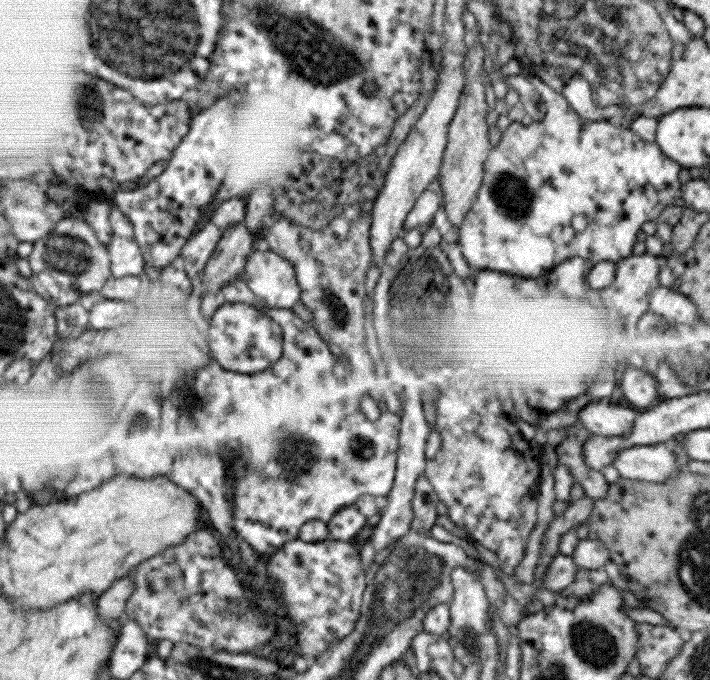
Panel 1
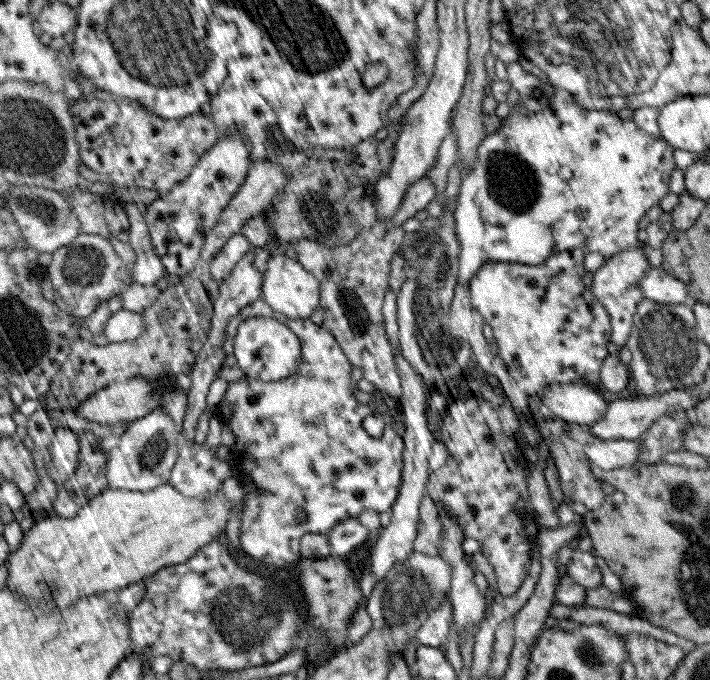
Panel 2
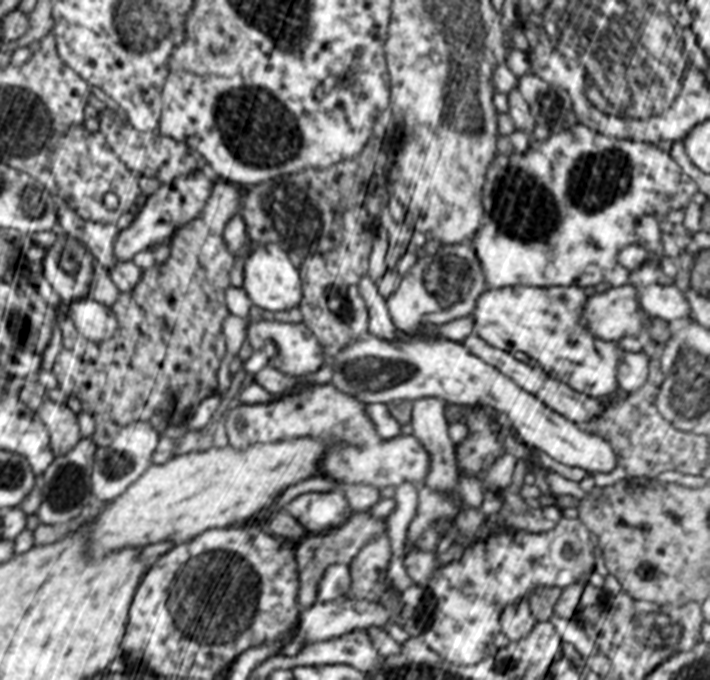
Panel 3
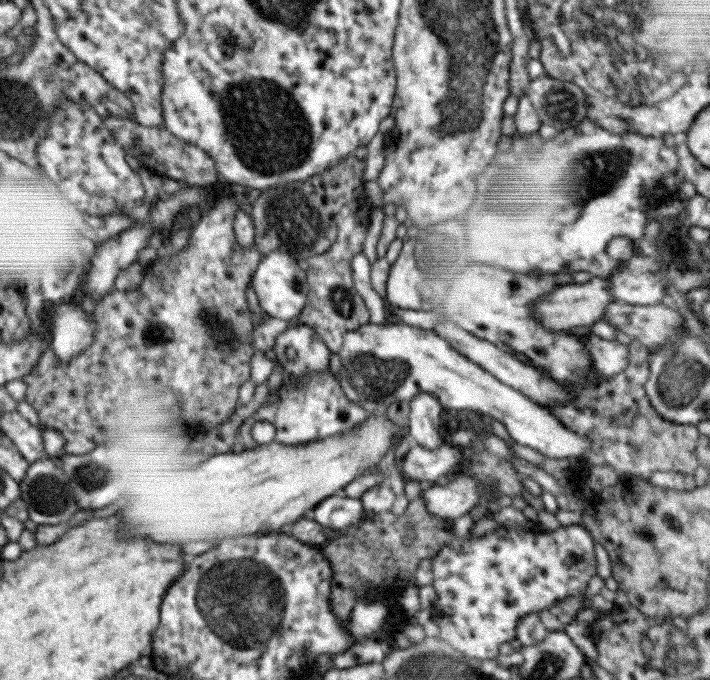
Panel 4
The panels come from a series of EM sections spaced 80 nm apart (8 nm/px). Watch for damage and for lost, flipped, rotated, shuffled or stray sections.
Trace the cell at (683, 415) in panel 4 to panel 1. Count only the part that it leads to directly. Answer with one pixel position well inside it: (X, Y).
(691, 357)

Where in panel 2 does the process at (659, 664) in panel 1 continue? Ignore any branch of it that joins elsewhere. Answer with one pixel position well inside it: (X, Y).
(655, 661)

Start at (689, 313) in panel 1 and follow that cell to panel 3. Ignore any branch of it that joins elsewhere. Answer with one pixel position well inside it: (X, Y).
(662, 300)

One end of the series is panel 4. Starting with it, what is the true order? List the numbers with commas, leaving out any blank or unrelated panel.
4, 3, 2, 1

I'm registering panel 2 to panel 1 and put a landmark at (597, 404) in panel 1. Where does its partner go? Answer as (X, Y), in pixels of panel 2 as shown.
(576, 394)

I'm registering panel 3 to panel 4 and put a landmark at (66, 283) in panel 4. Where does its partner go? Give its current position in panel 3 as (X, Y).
(73, 284)

